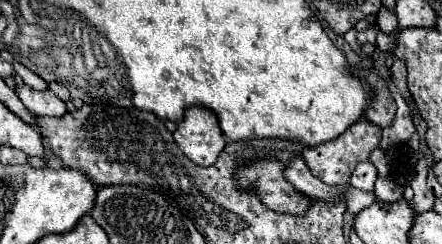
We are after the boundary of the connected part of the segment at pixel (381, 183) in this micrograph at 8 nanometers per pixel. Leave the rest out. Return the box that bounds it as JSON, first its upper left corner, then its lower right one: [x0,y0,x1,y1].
[375,177,403,203]

